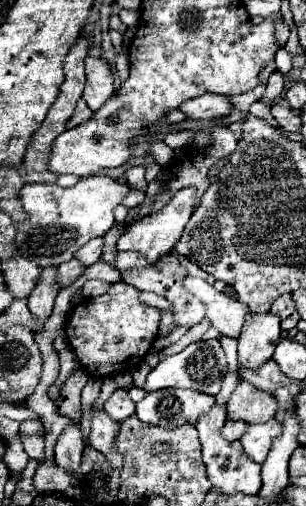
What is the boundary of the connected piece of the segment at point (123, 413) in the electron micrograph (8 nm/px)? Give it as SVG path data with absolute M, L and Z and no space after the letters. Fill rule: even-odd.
M117 390L107 402L105 402L105 412L115 420L123 422L131 414L135 414L135 402L129 398L127 390Z

